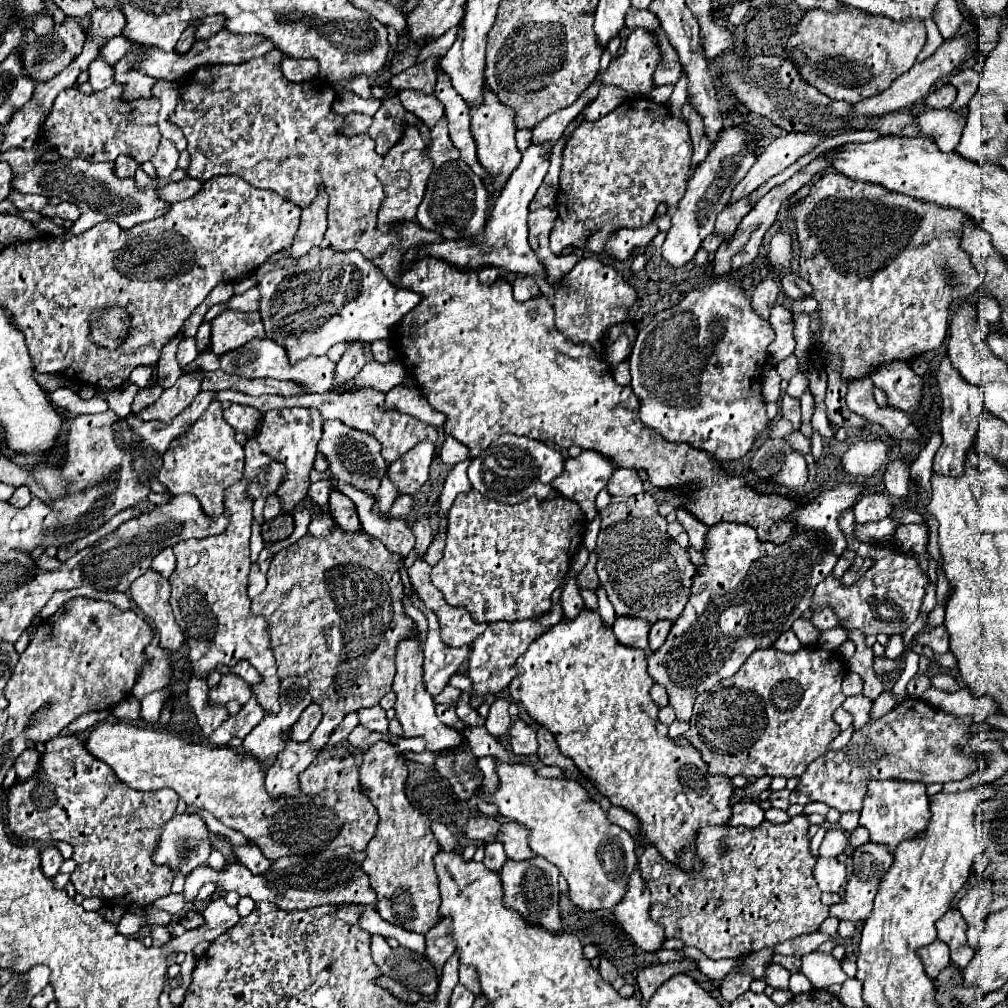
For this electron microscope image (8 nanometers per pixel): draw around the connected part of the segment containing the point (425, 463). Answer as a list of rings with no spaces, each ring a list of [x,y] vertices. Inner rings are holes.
[[[421,441],[395,463],[389,465],[389,479],[401,493],[415,493],[429,477],[429,465],[435,445]]]

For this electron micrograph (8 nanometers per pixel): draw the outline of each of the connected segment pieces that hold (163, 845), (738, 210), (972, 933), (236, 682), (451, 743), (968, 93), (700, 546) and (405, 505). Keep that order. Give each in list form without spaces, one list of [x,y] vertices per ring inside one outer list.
[[[175,813],[169,823],[161,829],[161,839],[157,841],[157,851],[153,851],[153,863],[157,865],[167,865],[173,873],[189,875],[195,867],[207,865],[211,853],[211,839],[209,839],[209,829],[197,813]]]
[[[749,197],[741,199],[741,201],[737,201],[737,203],[729,205],[729,207],[725,207],[725,209],[719,213],[719,217],[717,217],[715,231],[717,231],[717,233],[723,233],[725,239],[729,239],[729,237],[735,233],[737,225],[741,223],[741,219],[751,211],[751,207],[753,207],[753,203],[749,201]]]
[[[991,881],[971,887],[967,895],[959,901],[959,913],[969,925],[969,943],[973,949],[979,947],[979,935],[985,929],[989,905],[991,905]]]
[[[223,675],[221,685],[209,691],[209,699],[211,705],[227,705],[229,701],[245,705],[251,699],[251,687],[237,675]]]
[[[417,633],[399,643],[397,675],[393,681],[393,691],[397,693],[395,713],[397,713],[397,719],[403,727],[405,737],[423,737],[427,743],[427,751],[431,751],[433,755],[439,755],[443,751],[455,751],[463,745],[461,733],[457,733],[455,729],[451,729],[439,721],[439,717],[435,715],[435,703],[433,703],[431,695],[425,691],[425,685],[423,685],[423,651],[419,649],[419,635]]]
[[[963,69],[955,73],[949,79],[949,83],[957,89],[957,99],[953,101],[950,109],[954,112],[969,111],[969,99],[977,93],[979,87],[979,73],[973,69]]]
[[[677,509],[677,519],[689,533],[689,545],[699,553],[705,551],[705,535],[709,533],[709,527],[703,525],[701,521],[697,521],[693,515],[689,515],[685,509]]]
[[[401,495],[395,503],[393,503],[393,509],[391,509],[391,517],[393,519],[405,519],[407,515],[411,515],[415,511],[415,499],[411,495]]]

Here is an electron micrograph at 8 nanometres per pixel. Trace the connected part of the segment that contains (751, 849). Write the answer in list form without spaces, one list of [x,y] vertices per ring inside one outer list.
[[[807,815],[775,825],[763,821],[759,827],[705,827],[697,833],[697,855],[705,861],[703,871],[691,877],[675,863],[669,863],[655,847],[647,847],[639,857],[639,869],[651,891],[651,919],[665,927],[665,935],[681,939],[689,947],[701,949],[709,959],[737,959],[747,953],[773,947],[785,939],[815,933],[829,917],[829,907],[819,901],[821,891],[813,877],[815,859],[809,853]]]

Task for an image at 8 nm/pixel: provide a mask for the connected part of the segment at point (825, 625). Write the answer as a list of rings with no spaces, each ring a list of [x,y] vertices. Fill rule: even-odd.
[[[825,607],[825,611],[815,611],[811,621],[821,631],[827,631],[827,629],[837,627],[837,615],[833,615],[833,611],[829,611],[829,607]]]

